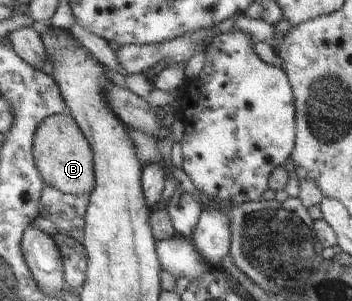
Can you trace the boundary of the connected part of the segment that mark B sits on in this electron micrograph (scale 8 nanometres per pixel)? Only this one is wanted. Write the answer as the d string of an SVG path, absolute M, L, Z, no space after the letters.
M70 113L47 117L33 141L36 167L44 181L66 194L90 195L96 187L95 157L91 142Z

